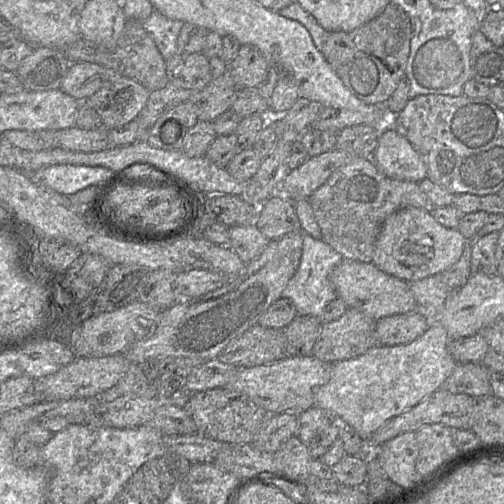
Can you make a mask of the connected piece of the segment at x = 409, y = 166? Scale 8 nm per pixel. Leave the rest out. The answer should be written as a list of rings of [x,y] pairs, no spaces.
[[[391,125],[380,130],[372,161],[392,179],[419,183],[428,178],[424,157]]]

